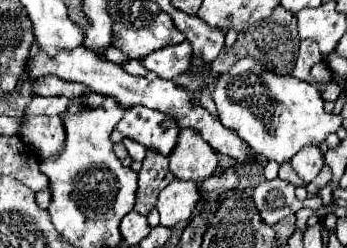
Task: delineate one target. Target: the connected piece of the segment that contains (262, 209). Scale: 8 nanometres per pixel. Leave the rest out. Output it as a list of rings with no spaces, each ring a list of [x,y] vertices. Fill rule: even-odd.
[[[275,178],[275,180],[261,182],[253,190],[253,204],[257,206],[263,222],[267,226],[273,226],[281,218],[295,214],[301,208],[310,208],[316,211],[322,206],[322,199],[319,195],[314,195],[314,197],[303,201],[297,200],[295,186],[291,182]]]

